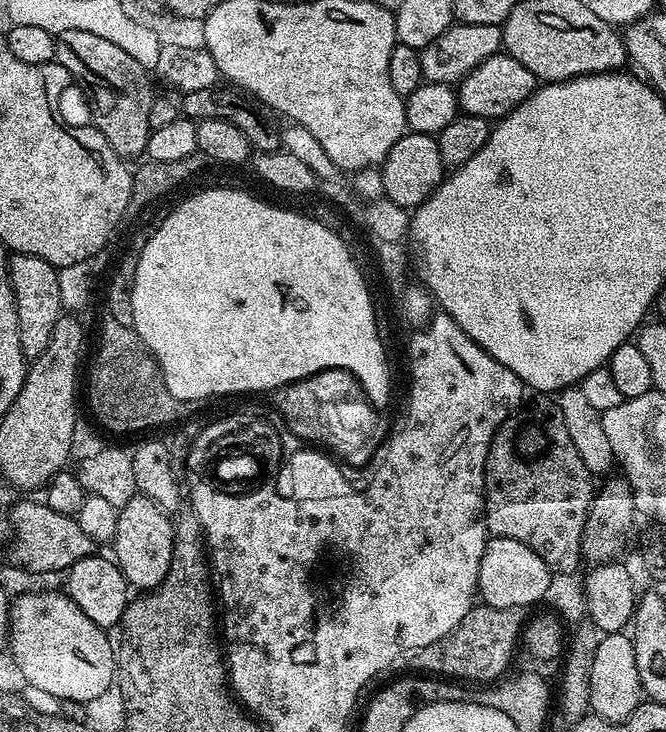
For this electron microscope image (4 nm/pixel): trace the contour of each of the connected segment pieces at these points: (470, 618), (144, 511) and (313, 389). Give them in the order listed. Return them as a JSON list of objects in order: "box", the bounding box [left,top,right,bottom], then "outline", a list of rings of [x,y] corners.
[{"box":[407,602,525,682],"outline":[[[483,602],[477,603],[466,618],[446,634],[446,638],[415,649],[407,657],[409,666],[413,668],[409,669],[416,674],[431,674],[456,682],[495,682],[509,671],[525,623],[525,609],[495,608]]]},{"box":[110,495,174,590],"outline":[[[134,495],[126,506],[119,508],[118,530],[110,542],[113,548],[116,565],[122,570],[129,585],[136,590],[157,588],[166,578],[166,570],[170,570],[170,558],[174,546],[174,520],[169,513],[158,507],[150,497]]]},{"box":[271,368,388,468],"outline":[[[327,368],[324,372],[315,372],[305,380],[295,380],[293,384],[283,384],[271,393],[274,412],[280,416],[283,427],[288,427],[305,445],[319,446],[327,450],[337,461],[345,465],[353,464],[360,468],[371,465],[376,449],[384,443],[388,432],[388,420],[377,405],[369,402],[360,383],[346,368]]]}]

